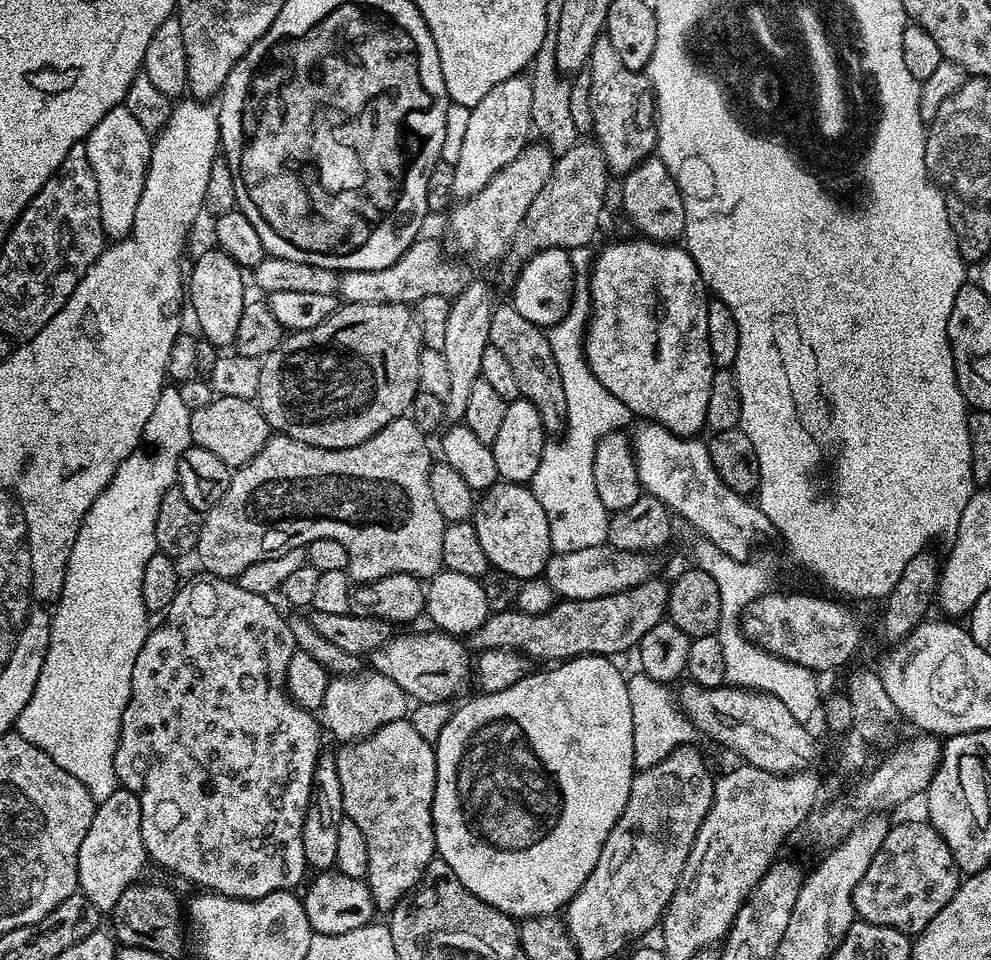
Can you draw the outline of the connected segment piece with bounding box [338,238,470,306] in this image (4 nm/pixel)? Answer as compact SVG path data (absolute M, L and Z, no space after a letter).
M417 238L401 254L398 262L382 270L354 270L339 273L339 299L350 304L407 304L412 306L416 301L427 296L455 298L468 285L470 273L462 265L447 260L438 241L424 239Z

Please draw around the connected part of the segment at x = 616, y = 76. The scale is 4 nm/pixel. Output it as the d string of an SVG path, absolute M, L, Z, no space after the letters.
M601 34L594 42L586 70L590 74L590 114L595 143L606 158L609 173L626 173L653 155L656 147L654 86L644 72L626 70L607 34Z

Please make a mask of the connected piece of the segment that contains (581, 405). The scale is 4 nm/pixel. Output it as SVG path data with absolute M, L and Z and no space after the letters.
M580 372L580 376L572 376L572 380L588 380L588 384L584 384L584 388L568 388L564 431L559 438L549 439L545 443L542 462L538 462L538 470L534 470L534 478L530 482L534 498L542 502L542 510L546 510L546 522L550 522L553 553L586 550L586 546L598 546L607 541L610 513L606 506L602 506L602 498L598 498L598 486L594 486L594 454L600 441L609 432L623 429L623 424L630 420L629 413L622 410L618 398L602 394L600 383L596 381L594 374L584 376L584 372Z

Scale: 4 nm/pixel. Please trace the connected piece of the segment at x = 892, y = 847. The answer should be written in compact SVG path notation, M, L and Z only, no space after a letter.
M927 819L908 820L905 824L893 823L873 862L862 880L854 887L853 910L867 924L890 926L899 932L921 932L954 898L960 889L962 873L950 854L950 846Z

